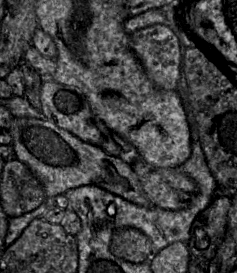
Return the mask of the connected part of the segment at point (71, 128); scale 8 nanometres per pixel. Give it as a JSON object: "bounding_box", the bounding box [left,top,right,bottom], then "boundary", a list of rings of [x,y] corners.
{"bounding_box":[40,79,123,156],"boundary":[[[44,79],[40,92],[42,118],[67,130],[81,141],[97,146],[112,156],[123,156],[121,147],[114,141],[112,131],[92,111],[84,94],[77,88]]]}

